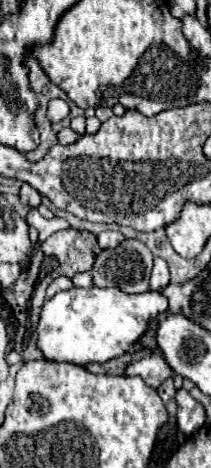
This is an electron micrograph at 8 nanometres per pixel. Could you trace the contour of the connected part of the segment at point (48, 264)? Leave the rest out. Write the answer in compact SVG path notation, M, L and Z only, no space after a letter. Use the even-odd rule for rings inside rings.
M66 229L66 231L56 231L52 233L36 251L36 255L32 257L32 263L28 267L26 277L32 279L32 283L36 283L36 291L32 295L44 295L46 287L52 283L52 279L66 275L66 277L74 277L76 273L82 271L90 271L94 265L94 259L100 255L100 247L96 243L96 235L88 233L88 231L78 231L78 229Z

